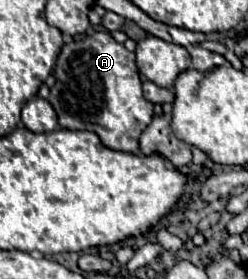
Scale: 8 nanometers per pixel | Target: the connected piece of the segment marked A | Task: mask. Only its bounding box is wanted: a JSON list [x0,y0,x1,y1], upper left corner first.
[48,30,154,154]

